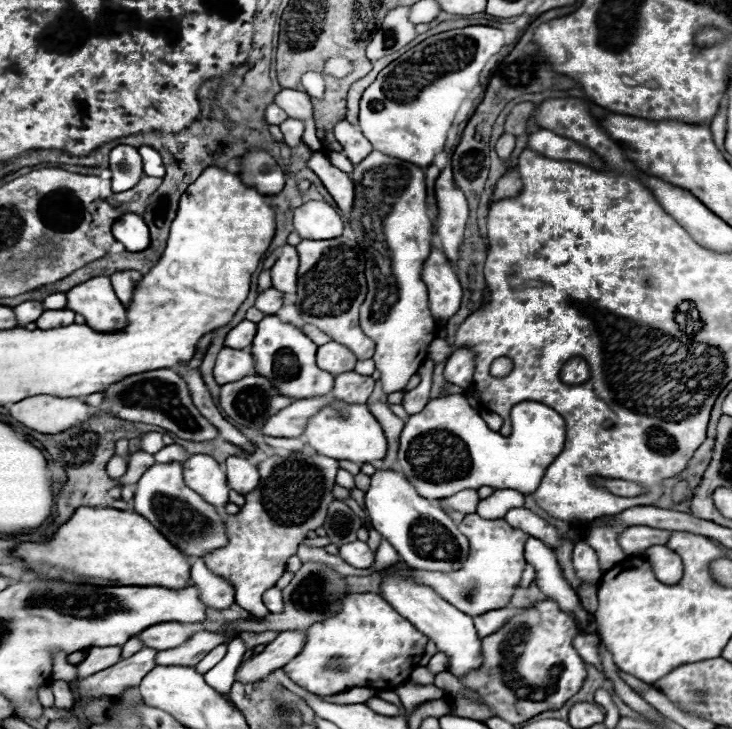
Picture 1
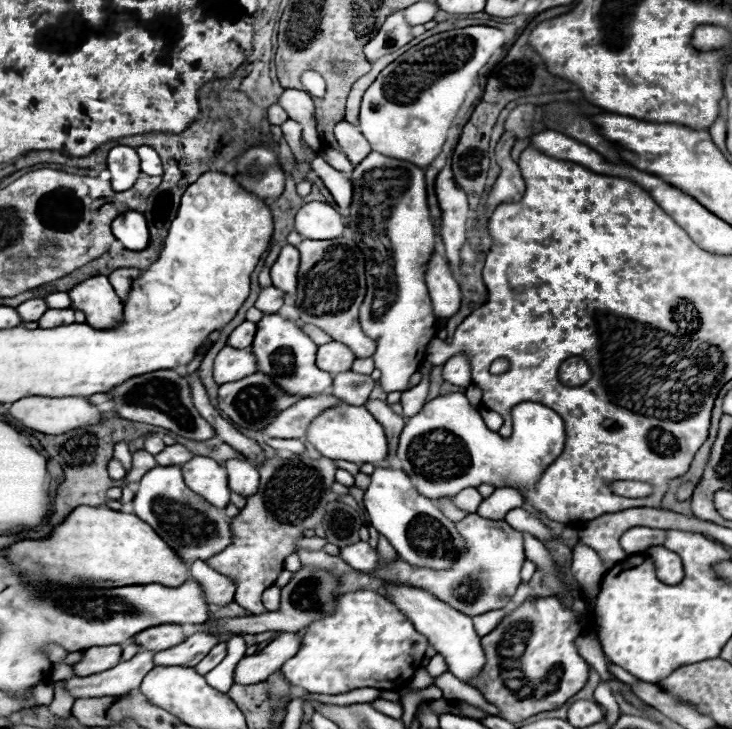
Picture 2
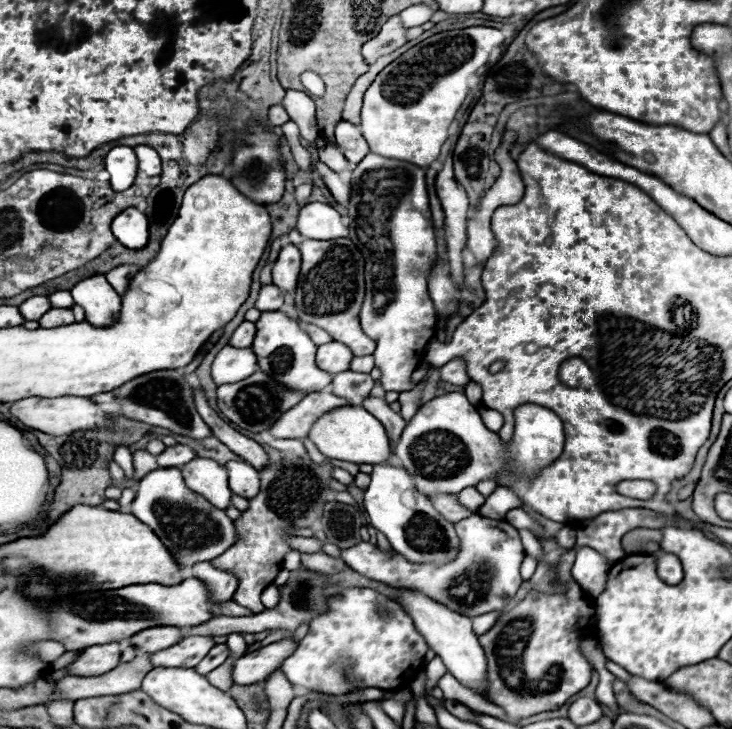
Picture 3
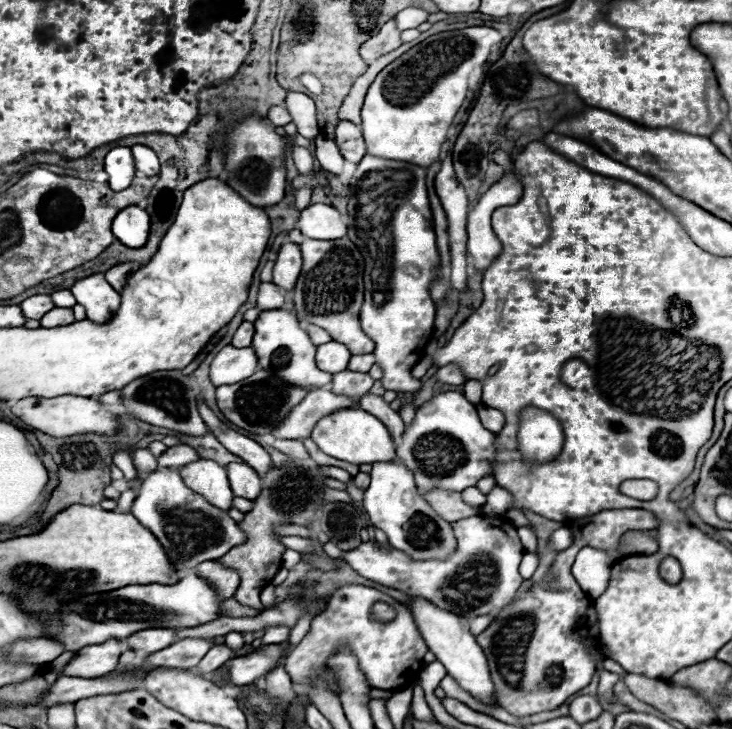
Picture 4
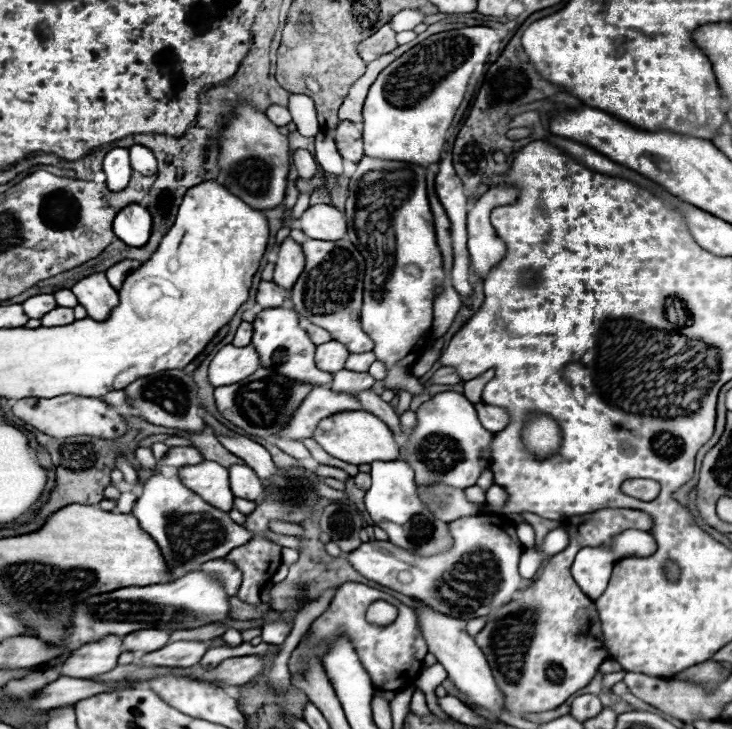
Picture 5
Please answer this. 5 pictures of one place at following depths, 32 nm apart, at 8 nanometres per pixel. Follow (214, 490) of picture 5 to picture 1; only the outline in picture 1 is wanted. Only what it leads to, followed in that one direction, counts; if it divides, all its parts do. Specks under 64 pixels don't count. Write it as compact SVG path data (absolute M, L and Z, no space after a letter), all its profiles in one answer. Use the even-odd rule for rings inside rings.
M194 454L184 462L184 482L216 508L228 504L228 482L222 466L206 454Z

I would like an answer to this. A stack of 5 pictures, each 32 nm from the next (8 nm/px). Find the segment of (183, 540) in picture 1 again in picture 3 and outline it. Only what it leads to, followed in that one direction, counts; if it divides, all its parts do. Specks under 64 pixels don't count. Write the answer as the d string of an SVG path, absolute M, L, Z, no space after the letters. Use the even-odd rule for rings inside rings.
M156 468L148 472L140 484L132 502L132 514L154 530L154 534L168 546L170 552L174 552L174 558L184 568L190 568L196 562L212 560L236 542L232 520L224 514L224 510L214 508L202 496L192 494L182 480L180 468Z

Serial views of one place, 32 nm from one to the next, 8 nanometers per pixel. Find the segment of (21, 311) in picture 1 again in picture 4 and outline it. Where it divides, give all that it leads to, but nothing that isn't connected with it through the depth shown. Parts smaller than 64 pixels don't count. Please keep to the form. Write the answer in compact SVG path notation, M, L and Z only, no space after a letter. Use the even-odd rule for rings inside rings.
M38 294L38 296L34 296L34 298L24 300L24 302L20 304L20 308L22 308L22 314L24 314L28 320L32 320L32 318L40 320L50 308L54 308L54 304L52 304L52 298L50 298L50 296Z

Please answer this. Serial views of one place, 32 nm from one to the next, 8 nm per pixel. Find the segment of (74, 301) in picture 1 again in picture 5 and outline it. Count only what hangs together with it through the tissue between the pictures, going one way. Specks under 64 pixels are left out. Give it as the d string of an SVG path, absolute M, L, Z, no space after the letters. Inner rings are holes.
M104 272L90 274L72 286L72 292L88 312L88 318L102 322L120 304L118 292L108 284Z

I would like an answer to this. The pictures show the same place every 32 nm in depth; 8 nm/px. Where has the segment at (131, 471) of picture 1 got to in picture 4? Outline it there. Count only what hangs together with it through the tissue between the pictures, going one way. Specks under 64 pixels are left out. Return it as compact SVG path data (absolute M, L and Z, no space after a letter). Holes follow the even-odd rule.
M146 448L136 450L136 452L132 454L132 458L134 458L134 466L136 466L138 478L144 476L144 474L148 474L148 472L154 472L154 470L158 468L156 458L154 458L154 456L150 454L150 450L146 450Z

